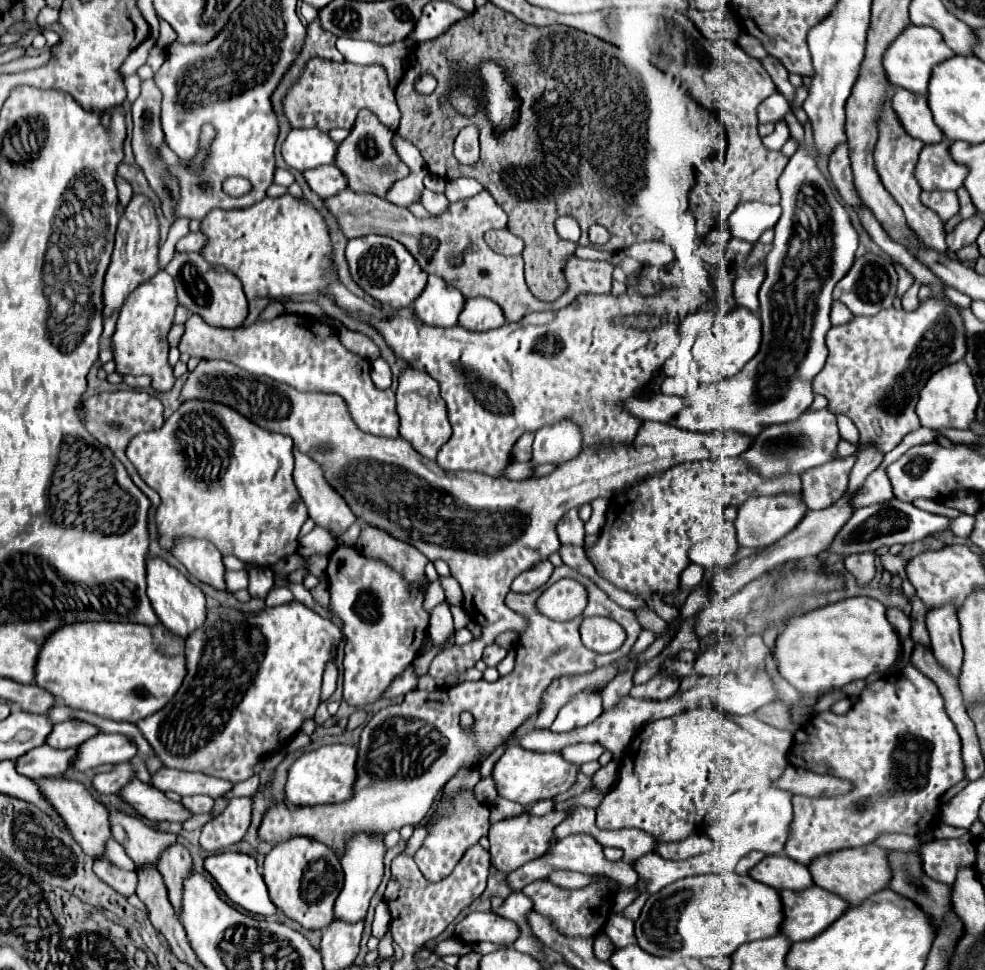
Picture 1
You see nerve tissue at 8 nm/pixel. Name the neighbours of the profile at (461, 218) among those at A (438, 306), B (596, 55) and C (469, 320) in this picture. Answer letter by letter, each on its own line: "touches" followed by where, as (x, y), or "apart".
A: touches (449, 284)
B: touches (529, 288)
C: touches (493, 301)

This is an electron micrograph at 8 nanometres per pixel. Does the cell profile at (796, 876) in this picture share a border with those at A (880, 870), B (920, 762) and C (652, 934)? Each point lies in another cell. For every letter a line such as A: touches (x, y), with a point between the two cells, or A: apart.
A: touches (810, 874)
B: touches (794, 859)
C: touches (762, 883)

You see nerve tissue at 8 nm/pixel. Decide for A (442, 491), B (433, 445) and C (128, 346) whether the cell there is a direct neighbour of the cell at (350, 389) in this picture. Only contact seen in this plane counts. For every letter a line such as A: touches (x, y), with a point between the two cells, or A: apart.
A: touches (305, 391)
B: touches (397, 413)
C: touches (168, 359)

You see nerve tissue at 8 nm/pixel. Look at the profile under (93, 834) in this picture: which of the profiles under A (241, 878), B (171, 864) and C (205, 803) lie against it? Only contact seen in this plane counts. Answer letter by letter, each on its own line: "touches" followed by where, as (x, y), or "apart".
A: apart
B: apart
C: apart

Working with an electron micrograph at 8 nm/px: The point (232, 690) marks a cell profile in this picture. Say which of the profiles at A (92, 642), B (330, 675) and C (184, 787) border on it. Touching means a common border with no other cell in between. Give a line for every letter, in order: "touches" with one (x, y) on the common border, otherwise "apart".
A: touches (176, 691)
B: touches (322, 678)
C: touches (200, 772)

